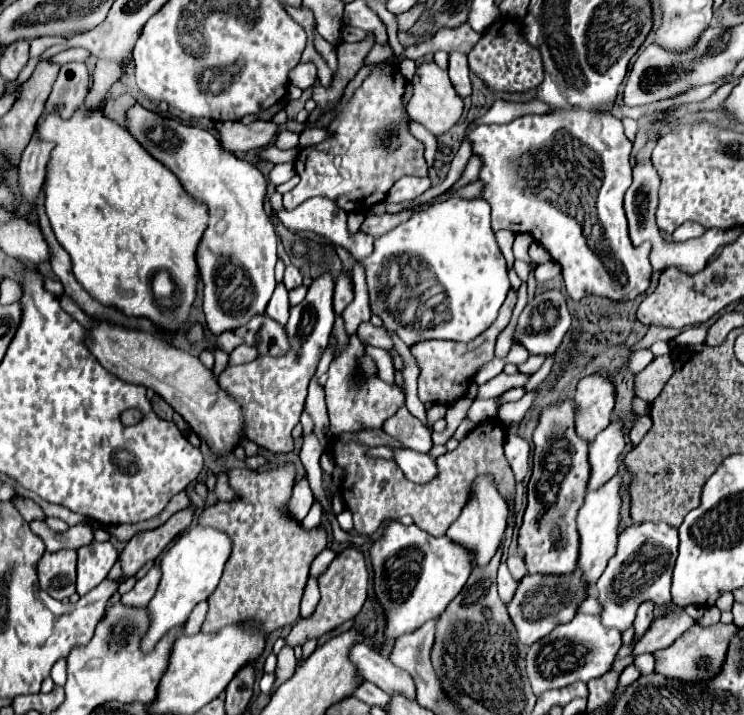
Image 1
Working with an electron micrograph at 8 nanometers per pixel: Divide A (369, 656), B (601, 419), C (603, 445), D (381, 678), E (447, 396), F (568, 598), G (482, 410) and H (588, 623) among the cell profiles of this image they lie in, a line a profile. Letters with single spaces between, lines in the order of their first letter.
A D
B
C
E
F
G
H

